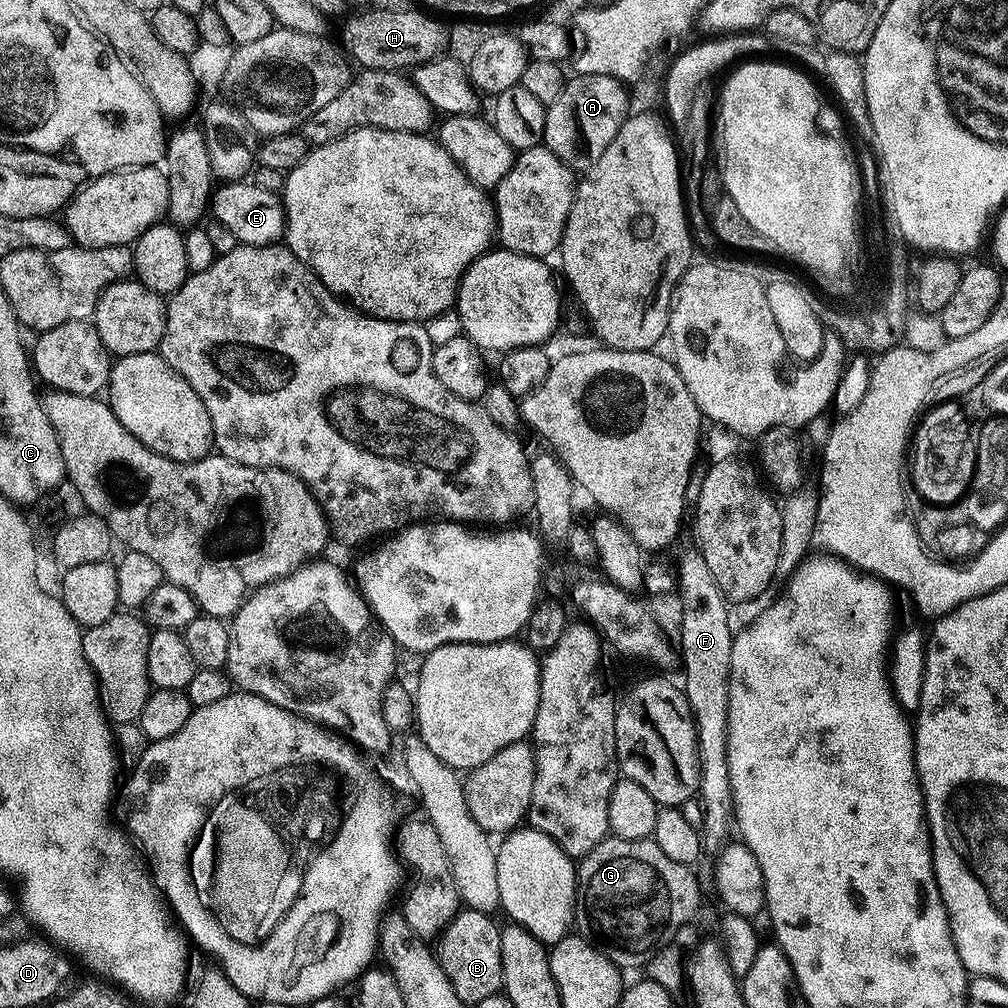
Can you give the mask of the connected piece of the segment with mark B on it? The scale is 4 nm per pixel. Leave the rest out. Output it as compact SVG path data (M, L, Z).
M465 907L457 912L444 931L438 937L434 955L440 961L446 978L450 978L450 986L454 986L454 994L465 1006L475 1006L482 998L497 995L503 989L502 978L502 942L500 941L499 923L492 921L487 912L479 912Z

